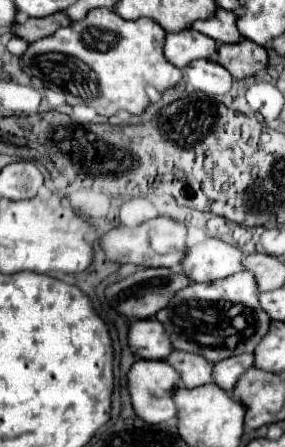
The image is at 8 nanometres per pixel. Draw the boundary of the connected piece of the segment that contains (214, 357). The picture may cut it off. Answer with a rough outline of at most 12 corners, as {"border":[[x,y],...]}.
{"border":[[247,270],[191,282],[155,316],[175,350],[219,362],[269,328]]}

